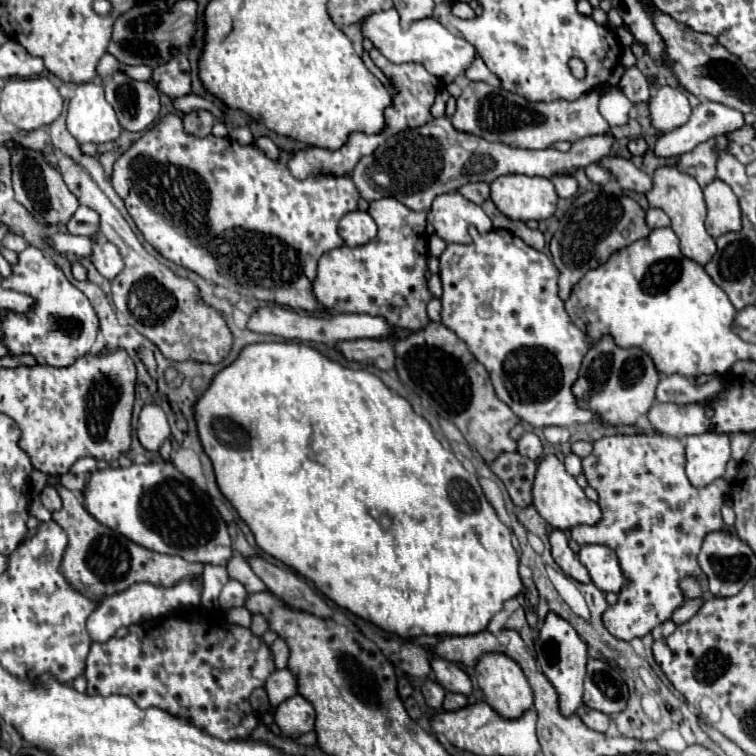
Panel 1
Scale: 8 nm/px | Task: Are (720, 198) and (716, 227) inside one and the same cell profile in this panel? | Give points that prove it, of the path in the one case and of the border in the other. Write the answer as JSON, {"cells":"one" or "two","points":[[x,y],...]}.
{"cells":"one","points":[[727,212]]}

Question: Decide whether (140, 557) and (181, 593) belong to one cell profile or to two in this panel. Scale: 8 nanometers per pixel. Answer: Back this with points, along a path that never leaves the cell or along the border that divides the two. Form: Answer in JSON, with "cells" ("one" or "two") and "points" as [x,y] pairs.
{"cells":"two","points":[[131,586],[137,583],[150,583],[154,586],[169,588],[179,584],[182,580],[189,580],[191,577],[200,577],[202,579]]}

